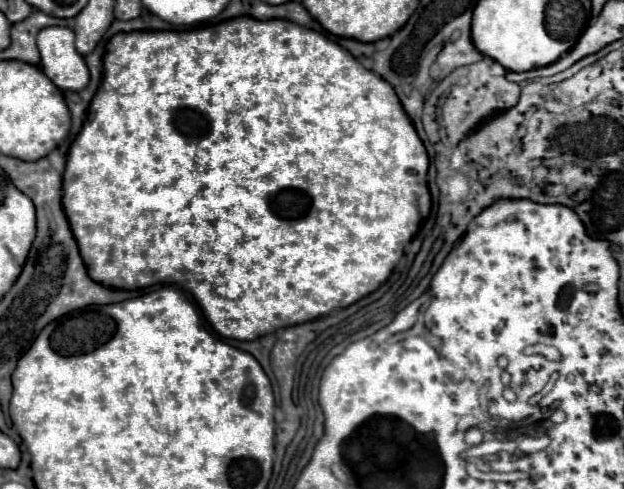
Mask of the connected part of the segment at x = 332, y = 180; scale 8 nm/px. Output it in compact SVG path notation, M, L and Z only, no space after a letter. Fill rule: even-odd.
M230 18L226 22L218 22L218 24L210 24L210 26L200 26L200 28L188 28L188 30L148 30L148 32L120 32L116 36L110 38L104 58L102 58L102 66L104 66L104 78L102 84L98 86L90 106L88 106L88 116L86 122L78 134L78 138L72 142L70 152L68 152L68 160L66 160L66 170L64 170L64 184L62 184L62 206L66 212L66 218L70 222L72 234L78 242L82 260L86 264L88 276L106 286L106 288L116 288L116 290L138 290L138 288L148 288L154 284L174 284L186 292L190 292L196 300L196 304L200 306L202 314L208 318L208 322L212 324L212 328L222 334L224 338L234 338L234 340L256 340L264 334L270 334L278 328L284 326L294 326L294 324L302 324L302 322L310 322L316 320L320 316L330 314L332 310L338 308L346 308L350 304L354 304L356 300L364 298L366 294L374 292L378 286L381 286L388 280L395 271L400 273L407 271L412 267L414 259L422 246L422 238L420 232L429 217L432 208L431 194L428 186L428 154L422 140L418 138L410 118L406 116L394 88L390 84L386 84L386 80L382 80L378 74L366 70L346 48L326 40L322 34L314 32L314 30L306 30L306 28L296 28L286 20L268 20L268 22L258 22L252 18Z

